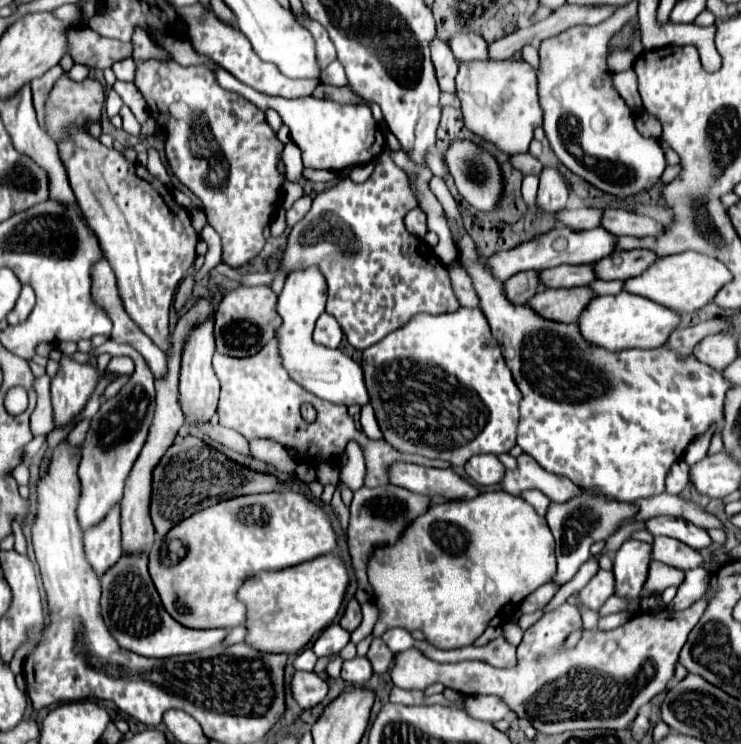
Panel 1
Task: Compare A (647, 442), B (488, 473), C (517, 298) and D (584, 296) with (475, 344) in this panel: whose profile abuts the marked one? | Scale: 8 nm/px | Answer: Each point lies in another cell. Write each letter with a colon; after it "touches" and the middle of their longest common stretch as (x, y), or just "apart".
A: touches (508, 368)
B: touches (480, 454)
C: apart
D: apart

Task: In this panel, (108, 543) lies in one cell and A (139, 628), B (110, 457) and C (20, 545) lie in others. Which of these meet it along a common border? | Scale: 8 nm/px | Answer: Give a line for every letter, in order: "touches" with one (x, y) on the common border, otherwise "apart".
A: touches (112, 565)
B: touches (102, 518)
C: apart

